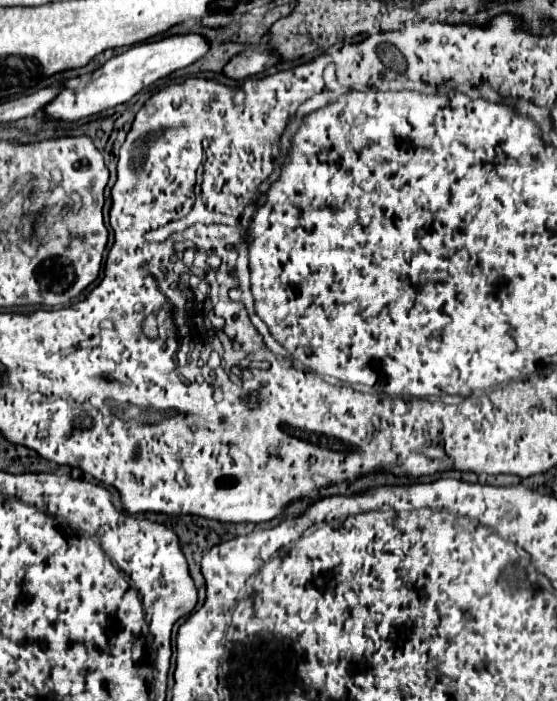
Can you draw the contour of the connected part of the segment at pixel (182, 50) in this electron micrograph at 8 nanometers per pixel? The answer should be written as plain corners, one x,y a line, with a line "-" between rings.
200,33
170,35
160,41
132,45
128,51
114,55
100,69
86,73
82,77
70,79
66,89
52,103
48,103
44,107
44,115
52,117
52,119
78,121
78,119
90,117
94,113
100,113
104,109
116,107
120,103
130,101
138,91
142,91
142,87
156,83
158,79
174,73
176,69
184,69
184,67
200,61
208,51
210,51
210,41

